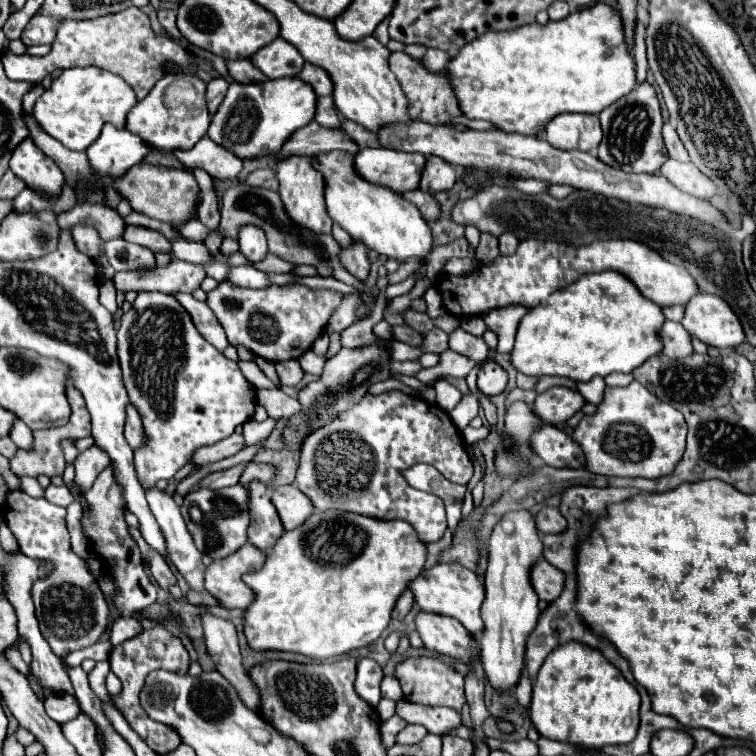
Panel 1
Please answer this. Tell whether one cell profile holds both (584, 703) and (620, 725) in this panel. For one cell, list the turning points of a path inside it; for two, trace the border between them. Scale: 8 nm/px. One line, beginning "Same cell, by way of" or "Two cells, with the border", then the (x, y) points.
Same cell, by way of (584, 712), (617, 714)

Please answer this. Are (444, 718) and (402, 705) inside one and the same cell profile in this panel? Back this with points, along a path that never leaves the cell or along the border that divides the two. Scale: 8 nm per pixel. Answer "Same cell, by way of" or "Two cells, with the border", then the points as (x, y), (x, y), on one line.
Same cell, by way of (442, 723)

